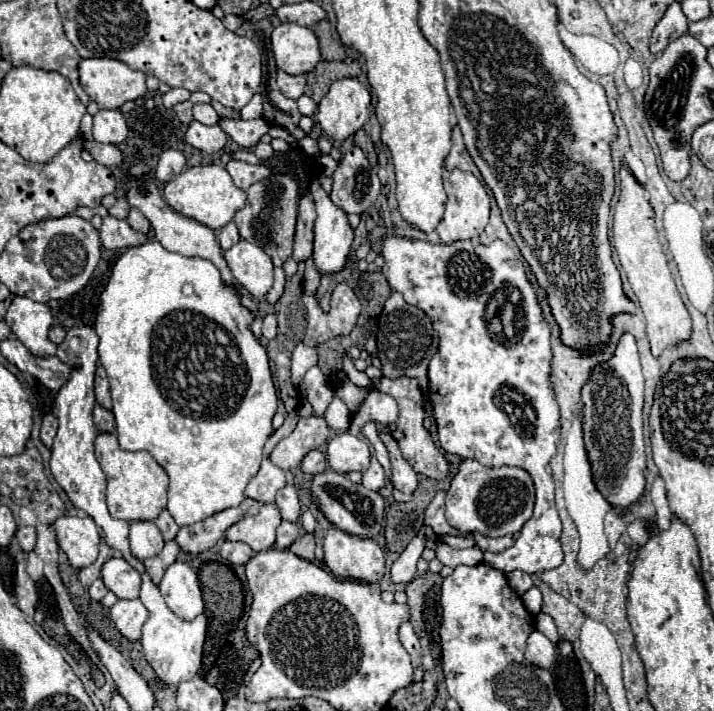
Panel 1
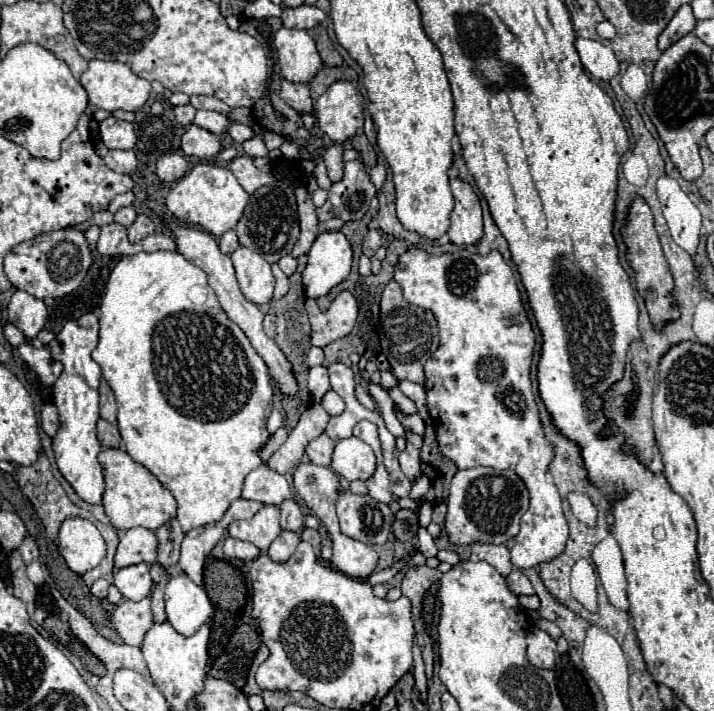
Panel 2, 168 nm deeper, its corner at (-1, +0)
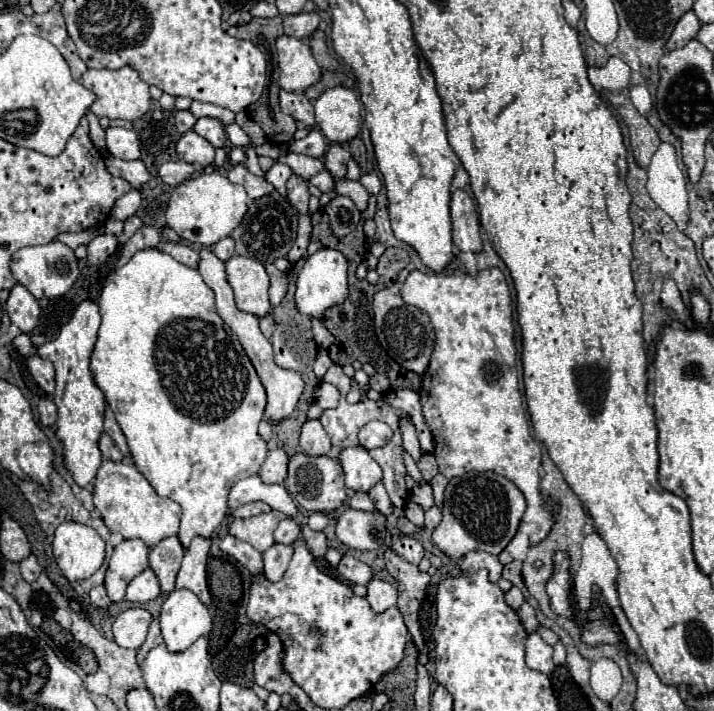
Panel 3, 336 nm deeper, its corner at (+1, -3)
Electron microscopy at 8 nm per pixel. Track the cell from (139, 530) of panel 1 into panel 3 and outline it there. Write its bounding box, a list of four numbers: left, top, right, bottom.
[105,538,149,602]

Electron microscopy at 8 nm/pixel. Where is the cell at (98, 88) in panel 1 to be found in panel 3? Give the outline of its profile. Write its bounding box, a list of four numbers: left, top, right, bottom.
[81,66,149,120]

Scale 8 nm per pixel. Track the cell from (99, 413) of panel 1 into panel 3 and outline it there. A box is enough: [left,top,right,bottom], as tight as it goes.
[99,432,123,462]

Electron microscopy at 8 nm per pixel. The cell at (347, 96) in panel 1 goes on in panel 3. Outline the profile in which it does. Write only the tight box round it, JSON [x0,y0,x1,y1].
[315,88,361,144]

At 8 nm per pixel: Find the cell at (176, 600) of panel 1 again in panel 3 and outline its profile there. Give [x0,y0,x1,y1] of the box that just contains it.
[159,590,213,652]

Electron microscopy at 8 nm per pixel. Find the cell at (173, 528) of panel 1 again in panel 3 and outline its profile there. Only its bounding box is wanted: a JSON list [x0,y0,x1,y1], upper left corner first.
[149,536,185,594]

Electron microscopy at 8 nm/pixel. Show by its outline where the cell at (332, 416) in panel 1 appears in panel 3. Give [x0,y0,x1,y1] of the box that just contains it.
[315,382,339,408]

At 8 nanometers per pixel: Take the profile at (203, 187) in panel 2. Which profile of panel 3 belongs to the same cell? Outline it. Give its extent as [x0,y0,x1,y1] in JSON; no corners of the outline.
[165,174,247,246]

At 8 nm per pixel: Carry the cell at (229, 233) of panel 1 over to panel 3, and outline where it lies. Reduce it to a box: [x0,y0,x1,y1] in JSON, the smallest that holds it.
[213,236,235,262]

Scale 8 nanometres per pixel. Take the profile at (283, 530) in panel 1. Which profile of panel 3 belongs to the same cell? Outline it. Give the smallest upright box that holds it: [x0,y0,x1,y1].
[263,544,293,582]

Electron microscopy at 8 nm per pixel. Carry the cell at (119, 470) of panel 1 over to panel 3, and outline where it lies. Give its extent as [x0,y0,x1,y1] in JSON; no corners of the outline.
[93,460,181,548]

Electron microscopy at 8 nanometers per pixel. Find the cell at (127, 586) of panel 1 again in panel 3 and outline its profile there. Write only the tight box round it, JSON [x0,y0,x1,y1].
[125,568,161,604]

